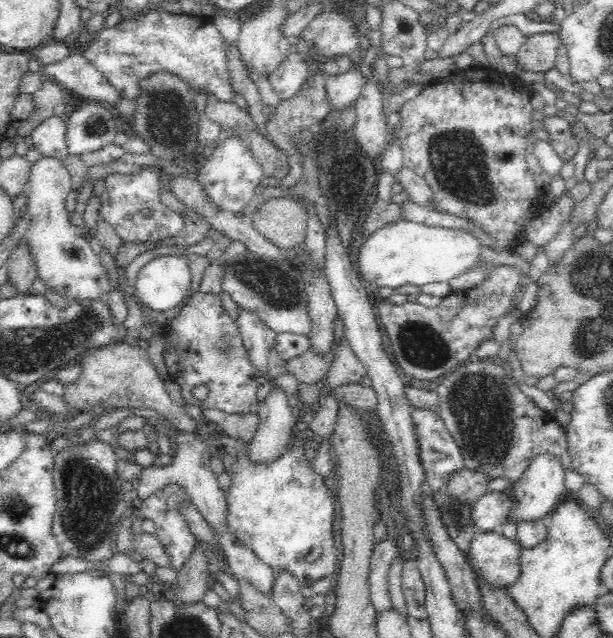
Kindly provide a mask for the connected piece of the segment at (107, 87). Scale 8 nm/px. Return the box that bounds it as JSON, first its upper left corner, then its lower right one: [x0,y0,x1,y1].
[41,54,118,110]

